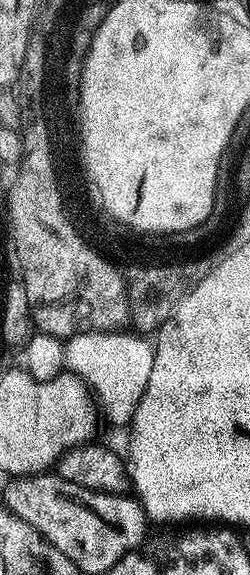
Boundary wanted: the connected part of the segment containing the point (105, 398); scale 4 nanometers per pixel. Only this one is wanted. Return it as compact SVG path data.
M117 331L76 333L67 338L63 346L63 368L84 380L102 410L103 420L105 417L112 425L127 426L136 414L146 383L150 383L150 367L154 367L153 342L132 331Z

